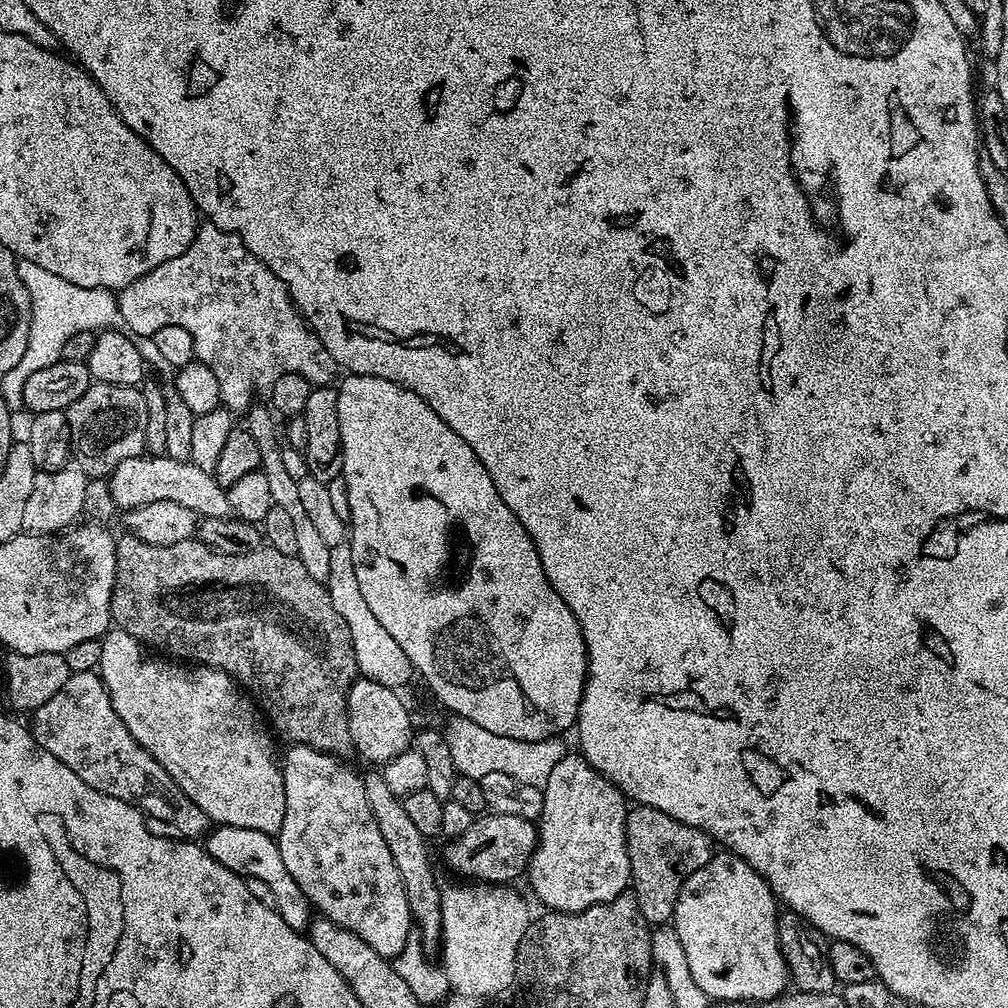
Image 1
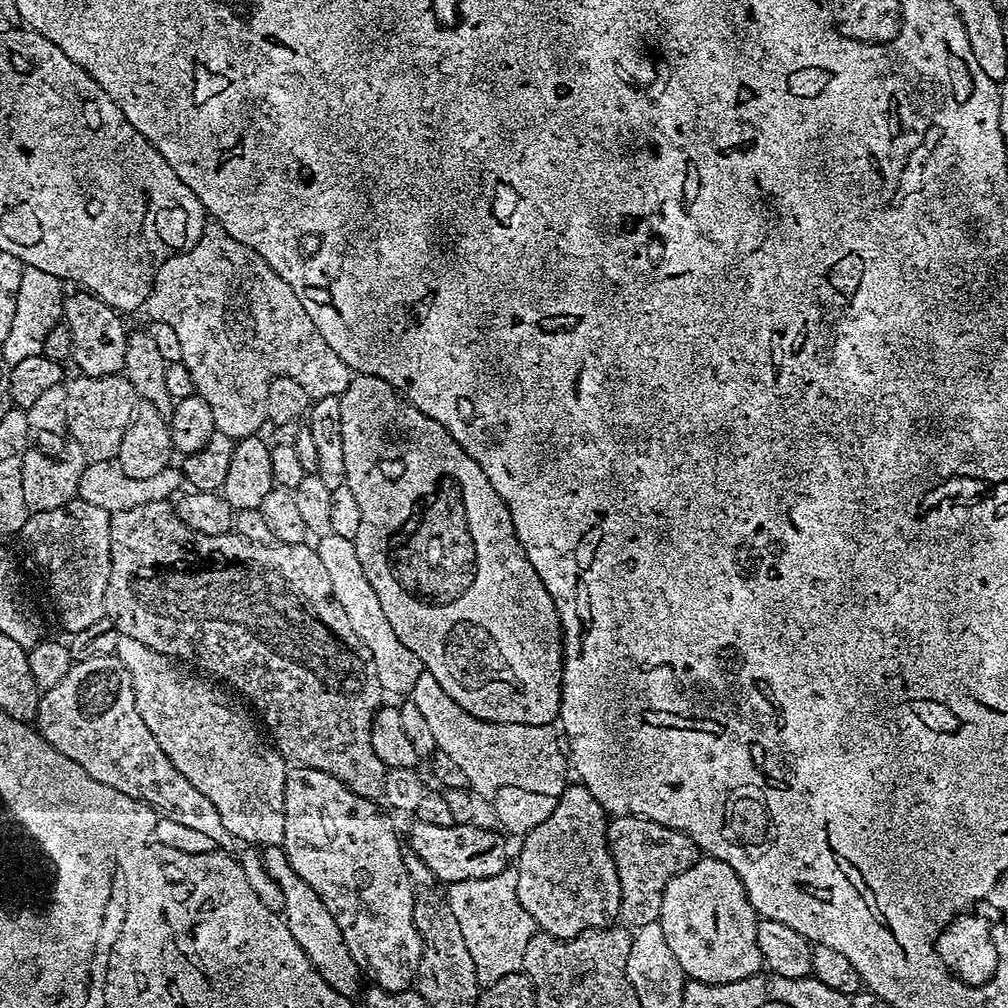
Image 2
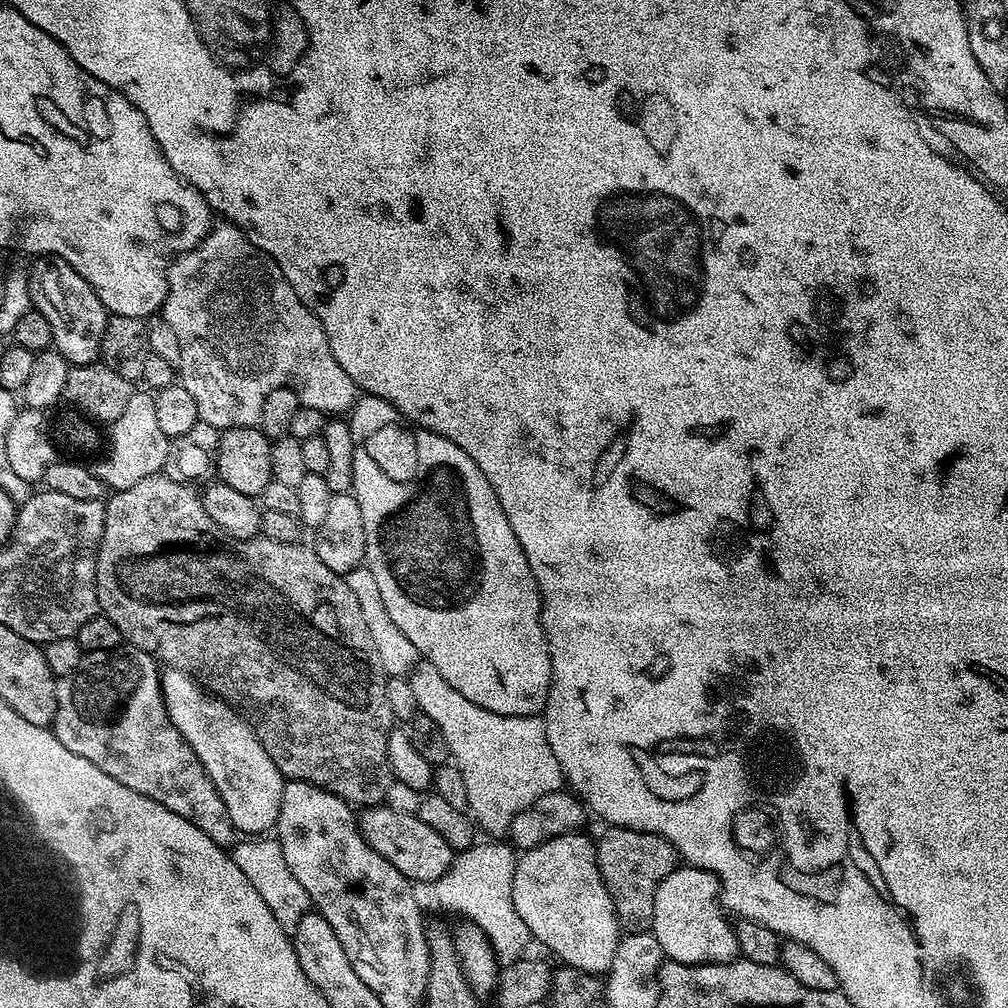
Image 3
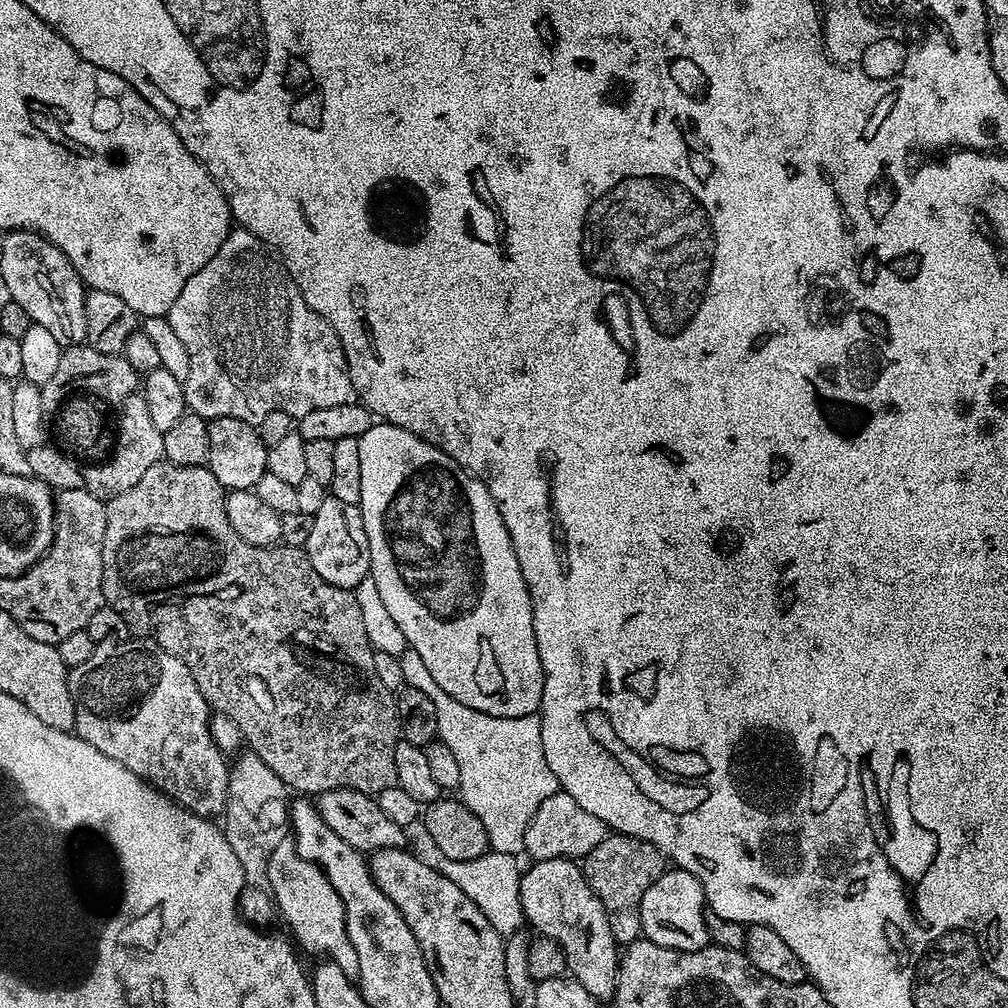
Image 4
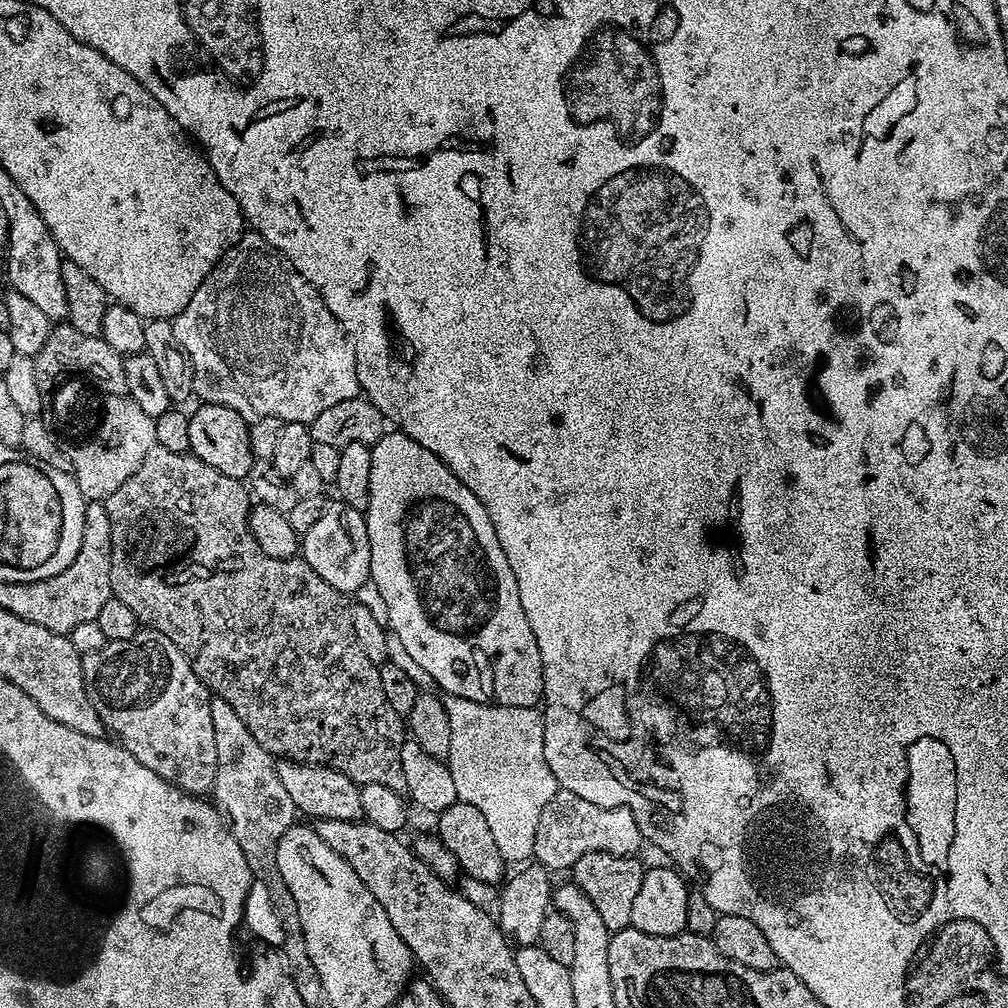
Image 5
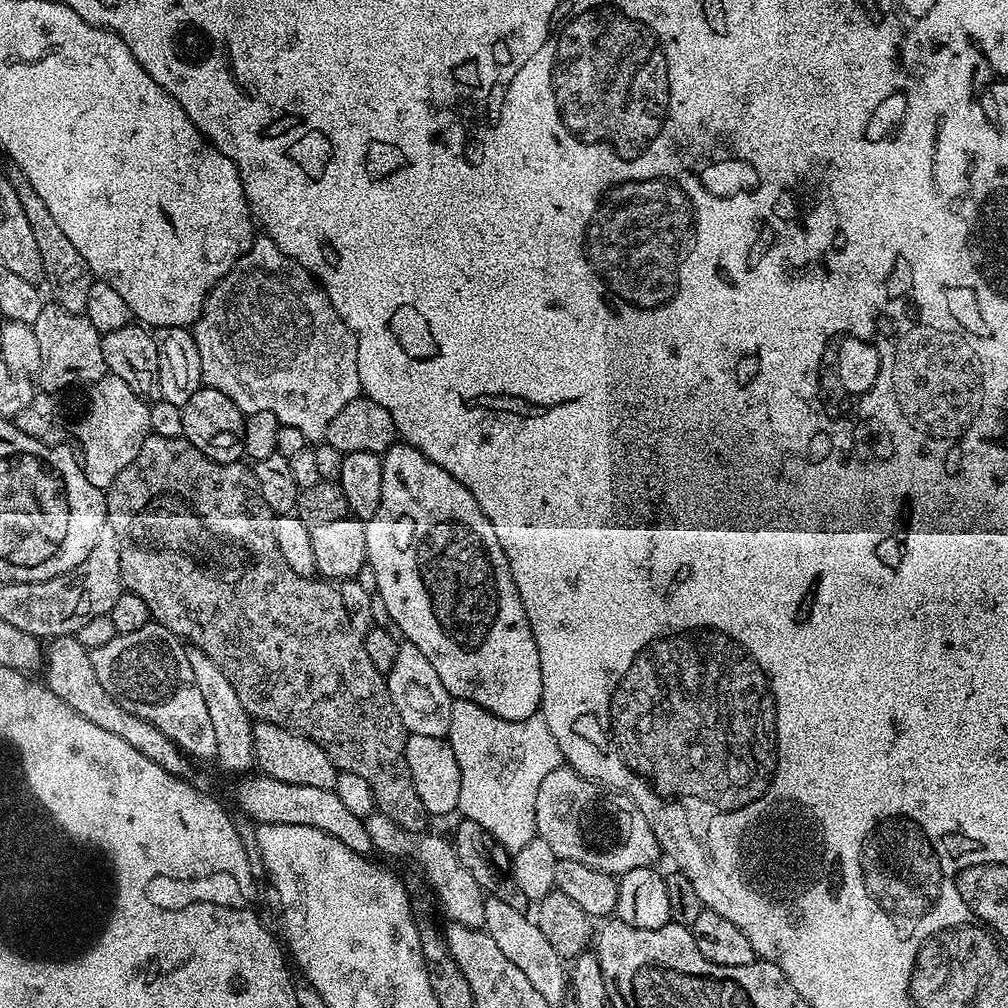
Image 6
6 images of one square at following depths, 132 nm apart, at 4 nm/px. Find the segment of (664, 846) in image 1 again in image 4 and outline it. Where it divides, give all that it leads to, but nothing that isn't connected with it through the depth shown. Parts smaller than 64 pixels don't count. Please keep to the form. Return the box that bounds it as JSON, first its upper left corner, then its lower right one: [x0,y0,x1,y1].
[582,834,666,946]

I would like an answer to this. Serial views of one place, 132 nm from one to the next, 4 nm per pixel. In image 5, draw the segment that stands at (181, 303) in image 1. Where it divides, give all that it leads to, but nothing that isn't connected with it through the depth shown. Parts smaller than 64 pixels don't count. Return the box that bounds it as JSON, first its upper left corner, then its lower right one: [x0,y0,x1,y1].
[172,231,361,425]

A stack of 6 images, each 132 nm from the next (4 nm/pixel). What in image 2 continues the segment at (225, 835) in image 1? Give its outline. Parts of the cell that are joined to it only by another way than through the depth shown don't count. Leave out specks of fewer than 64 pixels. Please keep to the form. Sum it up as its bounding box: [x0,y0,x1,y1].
[262,844,362,998]

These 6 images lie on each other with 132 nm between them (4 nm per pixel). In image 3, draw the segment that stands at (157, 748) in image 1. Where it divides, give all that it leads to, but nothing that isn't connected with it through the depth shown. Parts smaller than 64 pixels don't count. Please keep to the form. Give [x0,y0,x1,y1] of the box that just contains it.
[159,667,286,833]

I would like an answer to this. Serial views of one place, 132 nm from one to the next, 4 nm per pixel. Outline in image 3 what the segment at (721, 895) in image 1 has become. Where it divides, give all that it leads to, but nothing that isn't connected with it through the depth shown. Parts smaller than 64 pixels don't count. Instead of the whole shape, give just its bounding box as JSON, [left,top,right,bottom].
[650,866,740,964]

